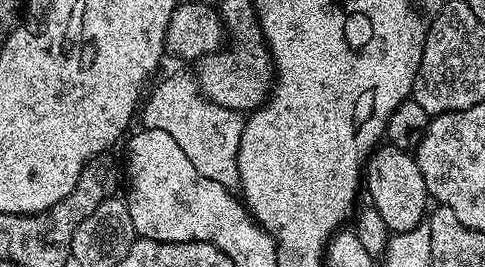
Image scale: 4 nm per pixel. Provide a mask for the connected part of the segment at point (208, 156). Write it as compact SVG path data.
M191 72L172 73L158 81L151 86L142 105L143 128L166 131L202 175L226 189L239 190L238 143L242 139L245 118L205 97Z

